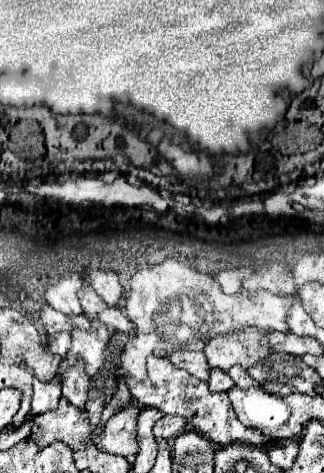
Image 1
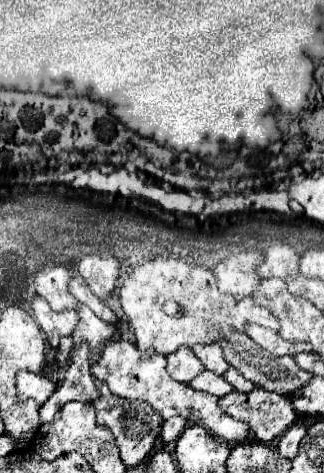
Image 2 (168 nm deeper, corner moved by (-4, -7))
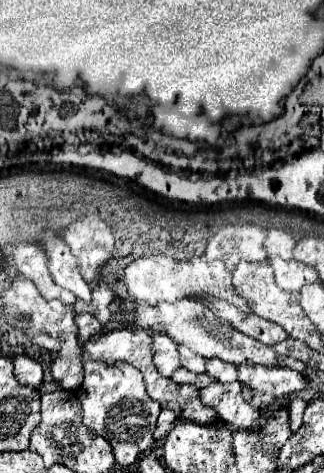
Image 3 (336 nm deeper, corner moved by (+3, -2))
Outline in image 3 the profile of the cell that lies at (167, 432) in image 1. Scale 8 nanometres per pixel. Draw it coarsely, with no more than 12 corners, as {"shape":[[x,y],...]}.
{"shape":[[162,409],[154,439],[164,439],[176,421],[176,413]]}

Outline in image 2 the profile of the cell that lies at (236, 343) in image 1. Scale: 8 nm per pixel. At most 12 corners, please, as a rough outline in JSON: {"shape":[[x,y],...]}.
{"shape":[[201,344],[193,352],[205,370],[223,374],[227,362],[219,344]]}

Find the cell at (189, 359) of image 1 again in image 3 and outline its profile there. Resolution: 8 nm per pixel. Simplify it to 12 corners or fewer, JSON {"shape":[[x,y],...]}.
{"shape":[[152,335],[154,363],[164,377],[180,369],[178,343]]}

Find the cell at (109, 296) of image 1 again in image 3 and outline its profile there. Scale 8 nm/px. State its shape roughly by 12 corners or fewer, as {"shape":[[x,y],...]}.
{"shape":[[96,215],[72,223],[64,241],[86,283],[112,257],[114,235]]}

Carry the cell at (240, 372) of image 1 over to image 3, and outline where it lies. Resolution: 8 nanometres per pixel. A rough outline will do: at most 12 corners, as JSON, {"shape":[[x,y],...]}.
{"shape":[[210,359],[206,373],[222,383],[238,379],[236,365]]}

